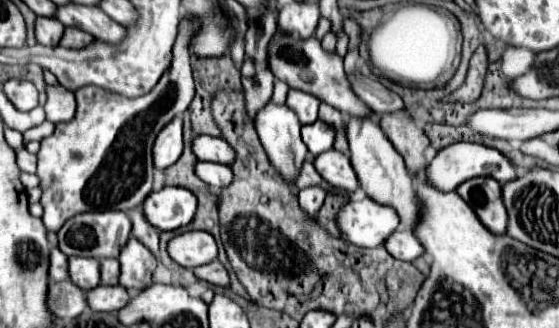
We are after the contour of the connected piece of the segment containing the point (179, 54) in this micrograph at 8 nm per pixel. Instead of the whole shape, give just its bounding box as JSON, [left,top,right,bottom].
[36,23,194,233]

